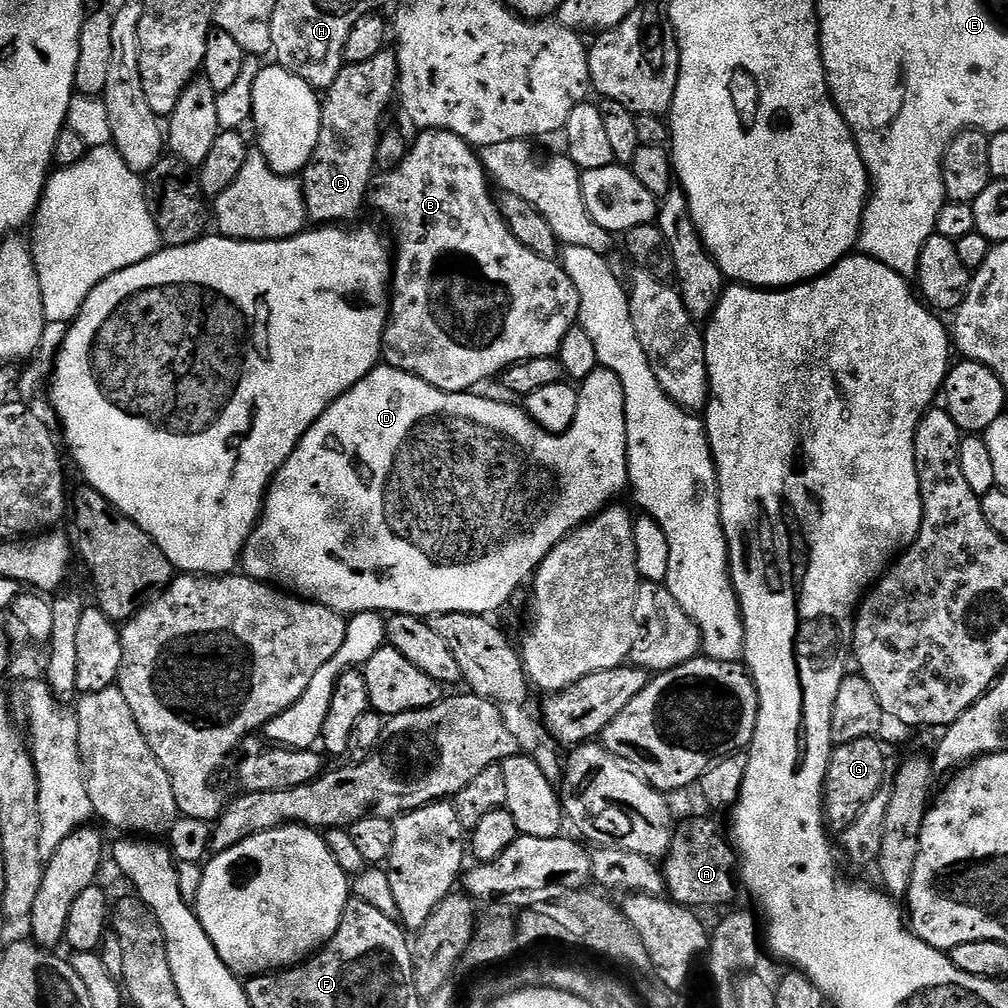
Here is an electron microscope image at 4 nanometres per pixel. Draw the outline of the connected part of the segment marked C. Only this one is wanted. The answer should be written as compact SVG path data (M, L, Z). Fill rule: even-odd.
M385 48L369 61L345 64L323 93L318 146L314 146L314 154L302 173L304 205L313 225L347 225L369 203L372 182L378 172L376 155L385 127L384 115L394 104L399 78L395 51Z

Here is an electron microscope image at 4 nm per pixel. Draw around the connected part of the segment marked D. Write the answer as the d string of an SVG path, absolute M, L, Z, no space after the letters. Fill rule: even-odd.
M377 366L366 378L359 380L346 394L342 394L325 410L318 422L306 430L294 454L280 467L268 485L260 523L250 534L242 557L243 575L265 581L295 594L313 600L335 612L372 612L377 608L383 614L401 612L407 616L431 618L447 612L469 612L488 616L496 612L520 587L535 577L540 563L572 532L587 520L607 508L620 495L625 495L628 483L628 443L626 442L626 398L622 382L616 372L597 368L578 388L578 410L572 425L565 432L548 432L540 427L523 407L503 404L475 396L475 391L443 392L425 380L411 376L397 368Z

